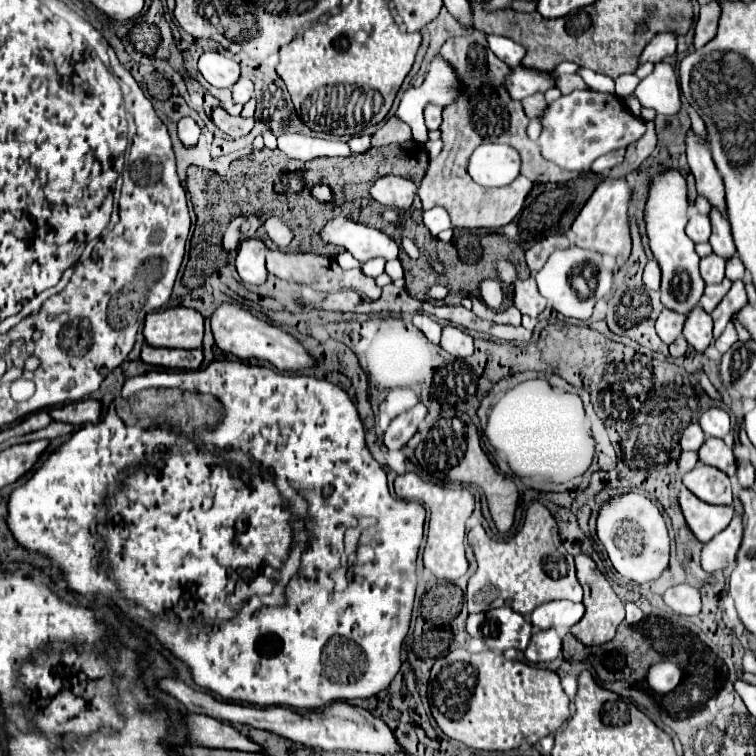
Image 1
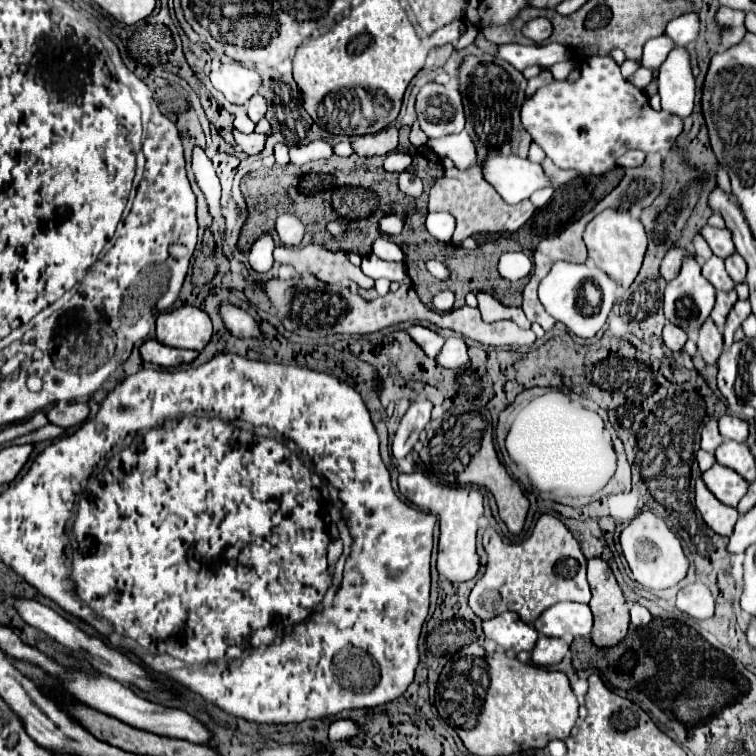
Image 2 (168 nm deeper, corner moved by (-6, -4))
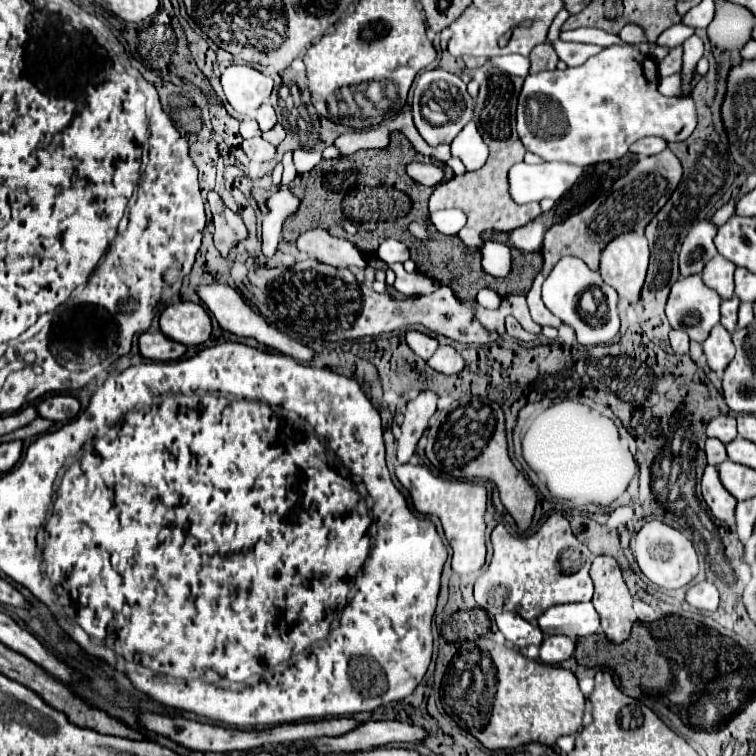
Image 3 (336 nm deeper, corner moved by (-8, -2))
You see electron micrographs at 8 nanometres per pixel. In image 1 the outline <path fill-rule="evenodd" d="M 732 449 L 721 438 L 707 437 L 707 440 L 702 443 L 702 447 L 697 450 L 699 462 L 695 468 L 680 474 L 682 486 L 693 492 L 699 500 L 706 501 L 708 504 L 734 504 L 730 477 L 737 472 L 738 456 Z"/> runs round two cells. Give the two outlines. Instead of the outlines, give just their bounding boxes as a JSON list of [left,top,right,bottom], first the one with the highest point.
[[697,437,738,477],[680,461,734,504]]

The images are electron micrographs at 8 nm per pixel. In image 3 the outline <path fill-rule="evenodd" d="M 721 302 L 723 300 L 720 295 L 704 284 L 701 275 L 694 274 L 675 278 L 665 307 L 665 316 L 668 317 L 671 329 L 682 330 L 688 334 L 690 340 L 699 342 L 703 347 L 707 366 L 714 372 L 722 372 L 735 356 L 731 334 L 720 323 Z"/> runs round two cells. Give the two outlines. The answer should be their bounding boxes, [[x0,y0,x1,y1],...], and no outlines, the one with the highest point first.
[[665,275,723,344],[702,323,735,372]]

